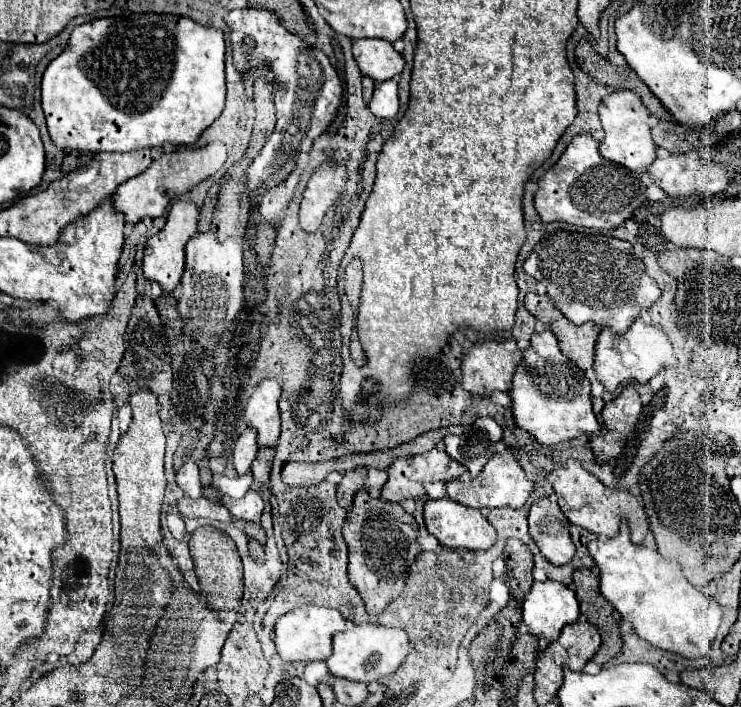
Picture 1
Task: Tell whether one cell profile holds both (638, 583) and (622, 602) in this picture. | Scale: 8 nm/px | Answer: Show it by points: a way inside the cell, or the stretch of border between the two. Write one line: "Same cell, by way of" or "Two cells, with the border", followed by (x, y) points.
Same cell, by way of (628, 594)

